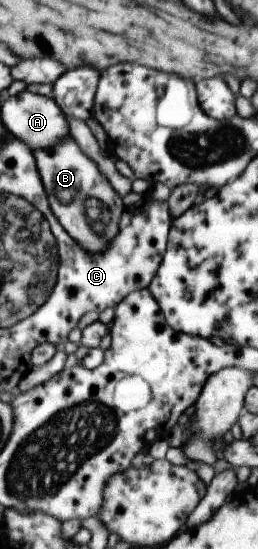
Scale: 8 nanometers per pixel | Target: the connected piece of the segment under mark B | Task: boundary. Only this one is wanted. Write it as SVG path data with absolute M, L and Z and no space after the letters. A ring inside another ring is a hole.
M70 136L63 137L55 147L33 151L33 159L41 177L45 197L49 201L49 209L53 211L61 228L84 251L103 252L117 235L118 222L124 209L122 198Z

